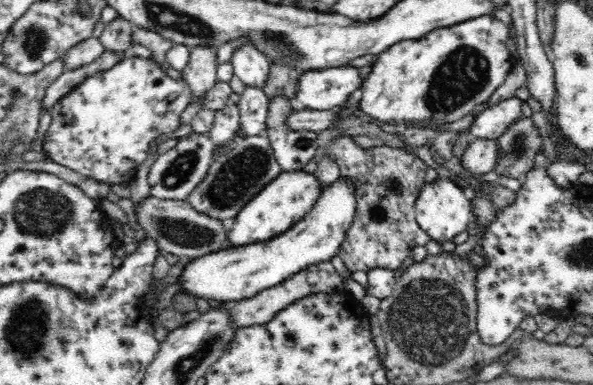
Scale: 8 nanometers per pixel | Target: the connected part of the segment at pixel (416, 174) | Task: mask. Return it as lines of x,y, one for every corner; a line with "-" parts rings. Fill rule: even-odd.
345,135
327,144
325,157
335,161
339,177
351,180
355,194
355,215
337,251
349,271
397,269
415,247
427,245
431,236
419,227
415,217
417,196
427,183
425,162
401,149
379,144
374,149
363,149
353,137

